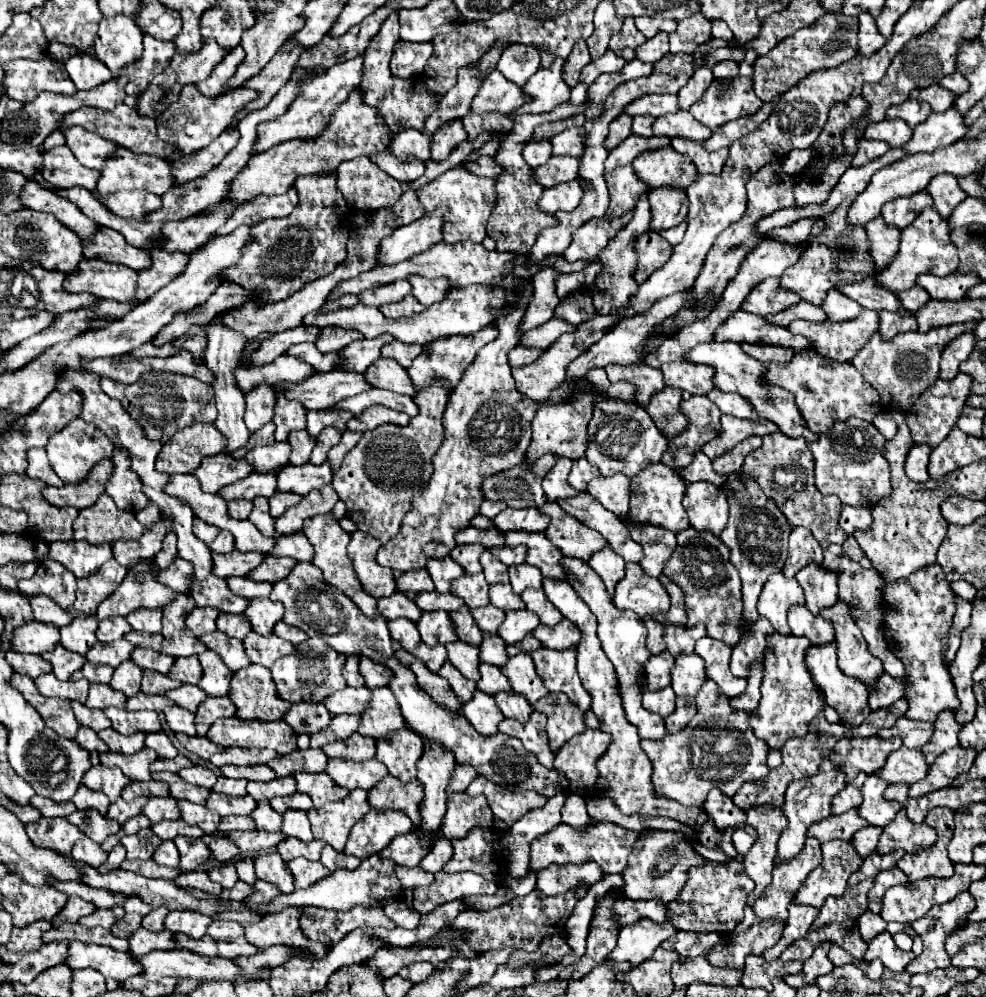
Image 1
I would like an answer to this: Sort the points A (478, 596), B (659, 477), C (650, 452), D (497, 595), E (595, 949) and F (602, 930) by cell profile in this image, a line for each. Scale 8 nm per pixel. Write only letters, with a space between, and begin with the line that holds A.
A
B
C
D
E F

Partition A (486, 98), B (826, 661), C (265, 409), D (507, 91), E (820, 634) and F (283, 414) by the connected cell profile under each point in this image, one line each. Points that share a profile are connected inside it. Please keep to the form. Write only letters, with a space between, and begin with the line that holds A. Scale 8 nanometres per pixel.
A D
B
C
E
F

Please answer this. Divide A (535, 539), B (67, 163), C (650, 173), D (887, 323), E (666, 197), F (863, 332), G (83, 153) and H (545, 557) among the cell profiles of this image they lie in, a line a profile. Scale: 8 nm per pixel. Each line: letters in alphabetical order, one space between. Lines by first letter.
A H
B
C
D
E
F
G

